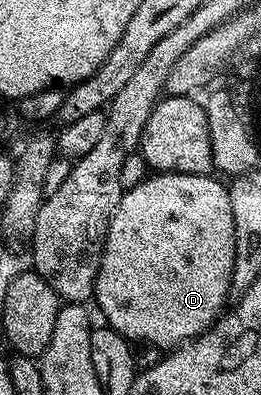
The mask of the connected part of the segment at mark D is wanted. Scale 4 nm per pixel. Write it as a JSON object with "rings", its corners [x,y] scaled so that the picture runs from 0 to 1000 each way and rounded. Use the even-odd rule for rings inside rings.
{"rings":[[[605,435],[559,446],[471,489],[391,623],[391,656],[352,747],[406,803],[395,805],[402,823],[456,835],[517,868],[579,866],[590,876],[678,881],[835,813],[881,744],[897,570],[881,484],[831,456],[805,441]]]}

